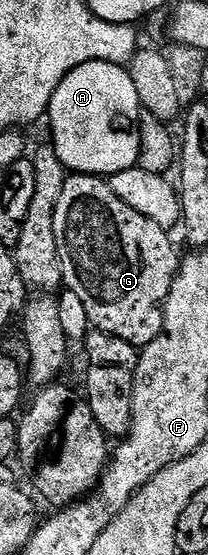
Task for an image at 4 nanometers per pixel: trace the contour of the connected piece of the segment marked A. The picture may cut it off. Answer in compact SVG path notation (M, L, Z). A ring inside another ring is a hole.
M89 62L80 64L64 80L60 80L60 88L50 101L48 123L56 156L64 163L67 171L76 174L92 174L109 176L116 172L124 172L138 164L140 156L140 116L143 109L140 96L136 96L136 84L132 84L132 76L125 65L116 62Z

